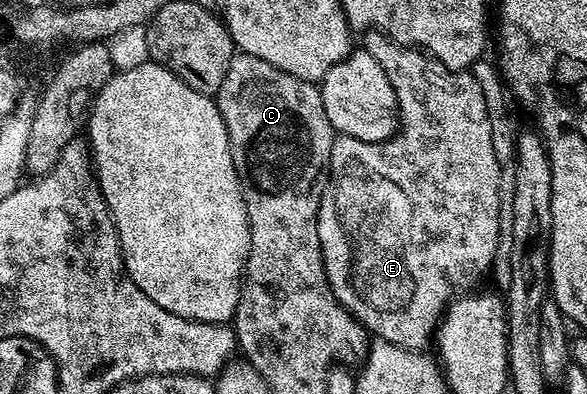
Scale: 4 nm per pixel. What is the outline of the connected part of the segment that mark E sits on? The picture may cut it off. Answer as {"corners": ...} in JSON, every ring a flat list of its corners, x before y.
{"corners":[[377,29,366,30,362,37,362,48,366,49,369,55,373,55,377,63,381,63,385,75,389,75,389,83,393,83,393,91,397,95,399,104,401,124,398,133,390,137,388,141,362,141,342,135,336,136,331,148,331,164,323,186,323,198,319,208,319,238,323,252,323,270,327,273,327,282,333,295,361,322,368,334,374,335,378,340,388,341,406,349,423,351,428,348,426,345,430,341,432,344,448,305,456,297,472,292,478,286,475,284,483,276,487,277,492,272,499,231,498,211,502,171,493,151,493,131,490,130,481,83,477,83,477,79,470,71,445,67,445,63,441,63,431,54,423,52,422,49,399,45]]}

